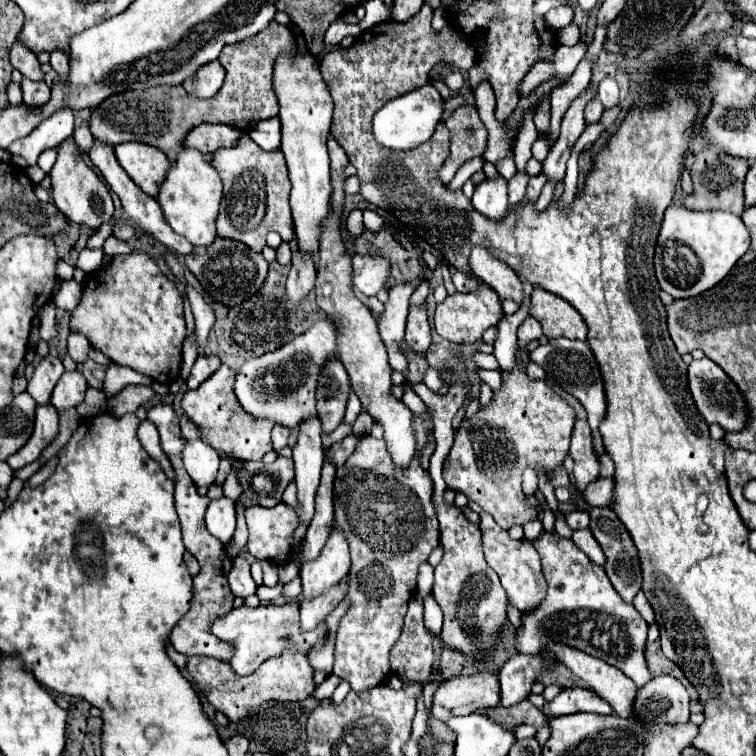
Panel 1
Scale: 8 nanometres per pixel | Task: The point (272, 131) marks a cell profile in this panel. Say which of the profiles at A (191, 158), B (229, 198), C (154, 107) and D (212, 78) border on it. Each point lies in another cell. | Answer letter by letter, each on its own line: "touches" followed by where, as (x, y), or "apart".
A: apart
B: touches (260, 146)
C: touches (260, 121)
D: apart

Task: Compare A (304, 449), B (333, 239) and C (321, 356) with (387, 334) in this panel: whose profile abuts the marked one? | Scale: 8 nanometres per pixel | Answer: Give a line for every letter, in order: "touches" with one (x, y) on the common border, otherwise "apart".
A: apart
B: touches (383, 343)
C: apart

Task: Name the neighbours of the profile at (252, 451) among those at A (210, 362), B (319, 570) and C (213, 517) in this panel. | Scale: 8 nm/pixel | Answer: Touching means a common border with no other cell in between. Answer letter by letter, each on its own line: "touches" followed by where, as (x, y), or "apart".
A: touches (206, 379)
B: apart
C: apart

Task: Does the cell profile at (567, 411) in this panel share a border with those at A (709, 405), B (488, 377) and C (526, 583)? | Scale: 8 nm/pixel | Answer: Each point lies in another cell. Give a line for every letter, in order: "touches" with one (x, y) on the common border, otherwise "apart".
A: apart
B: touches (500, 382)
C: touches (495, 520)

